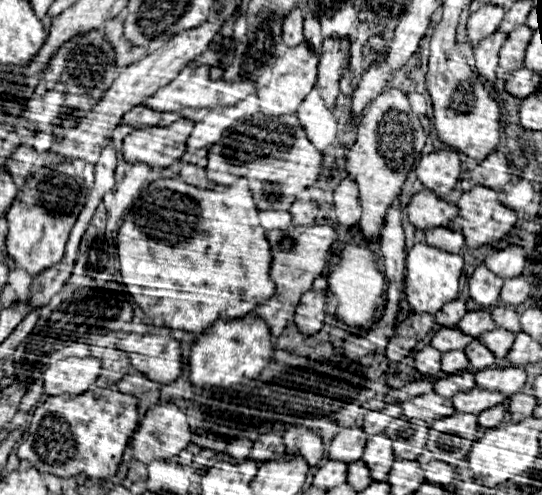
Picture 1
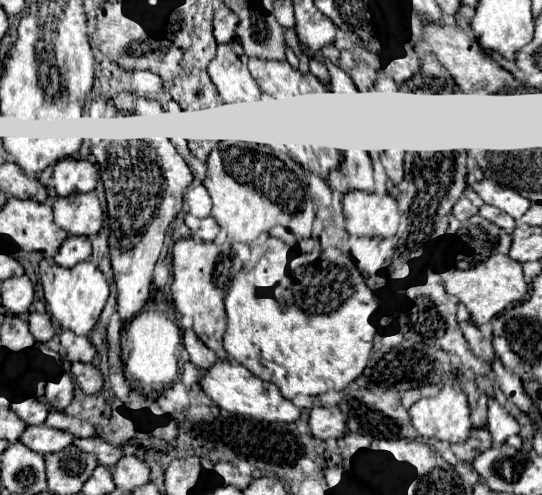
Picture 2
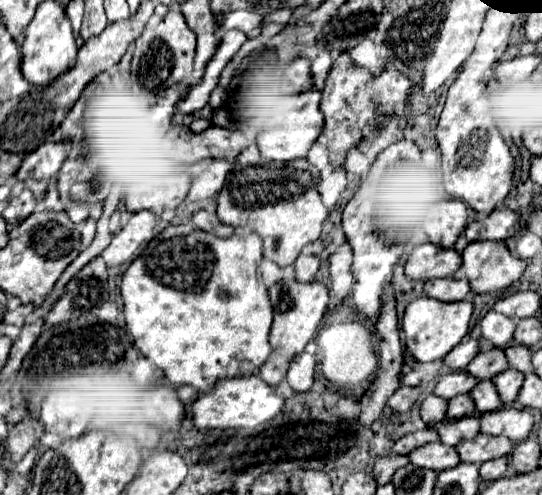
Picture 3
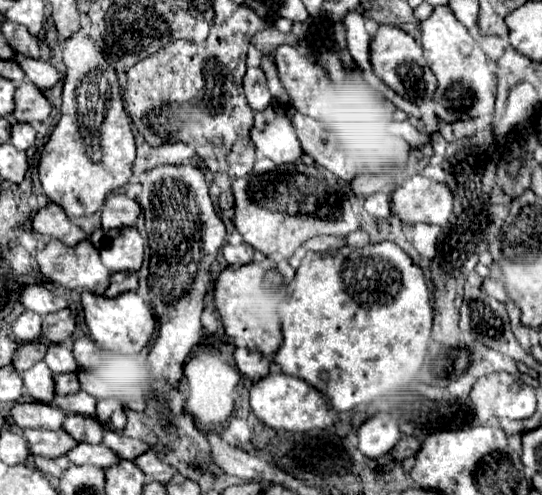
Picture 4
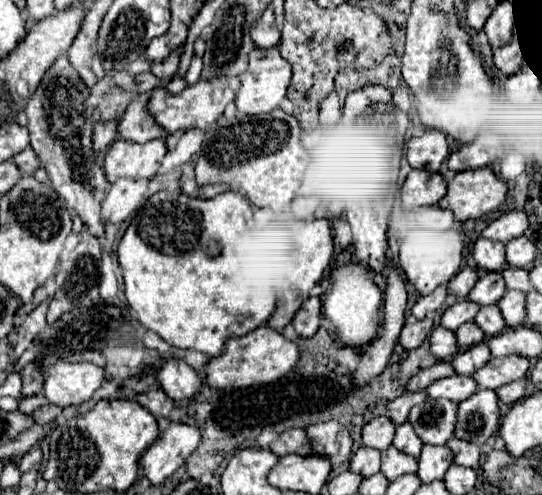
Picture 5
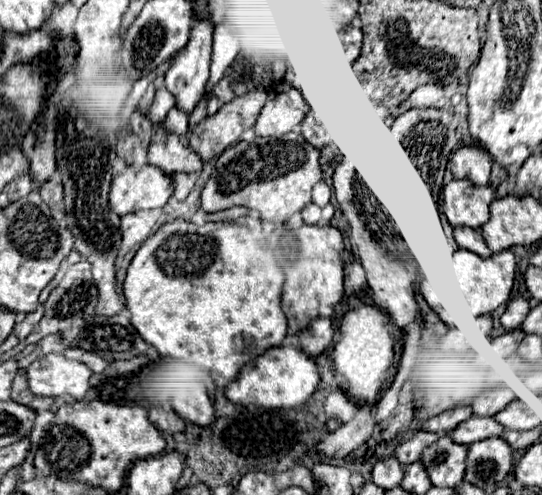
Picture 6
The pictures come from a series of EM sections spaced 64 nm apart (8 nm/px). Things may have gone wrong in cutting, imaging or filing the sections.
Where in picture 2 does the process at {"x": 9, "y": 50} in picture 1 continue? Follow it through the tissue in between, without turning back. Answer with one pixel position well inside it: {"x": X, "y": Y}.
{"x": 504, "y": 23}

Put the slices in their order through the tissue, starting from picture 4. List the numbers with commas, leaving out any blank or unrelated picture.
4, 6, 2, 5, 3, 1

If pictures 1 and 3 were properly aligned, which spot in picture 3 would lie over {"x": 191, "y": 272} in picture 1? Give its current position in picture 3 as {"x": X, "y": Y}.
{"x": 197, "y": 324}

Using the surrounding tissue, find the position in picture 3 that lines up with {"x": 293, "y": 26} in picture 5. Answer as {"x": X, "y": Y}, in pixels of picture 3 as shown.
{"x": 336, "y": 78}

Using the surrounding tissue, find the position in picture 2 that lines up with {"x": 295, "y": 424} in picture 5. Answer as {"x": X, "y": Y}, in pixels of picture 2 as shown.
{"x": 225, "y": 456}

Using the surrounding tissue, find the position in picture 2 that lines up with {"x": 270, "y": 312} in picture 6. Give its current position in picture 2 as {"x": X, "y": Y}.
{"x": 236, "y": 335}

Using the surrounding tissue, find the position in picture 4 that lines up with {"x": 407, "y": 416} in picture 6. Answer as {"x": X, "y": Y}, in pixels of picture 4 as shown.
{"x": 168, "y": 438}

